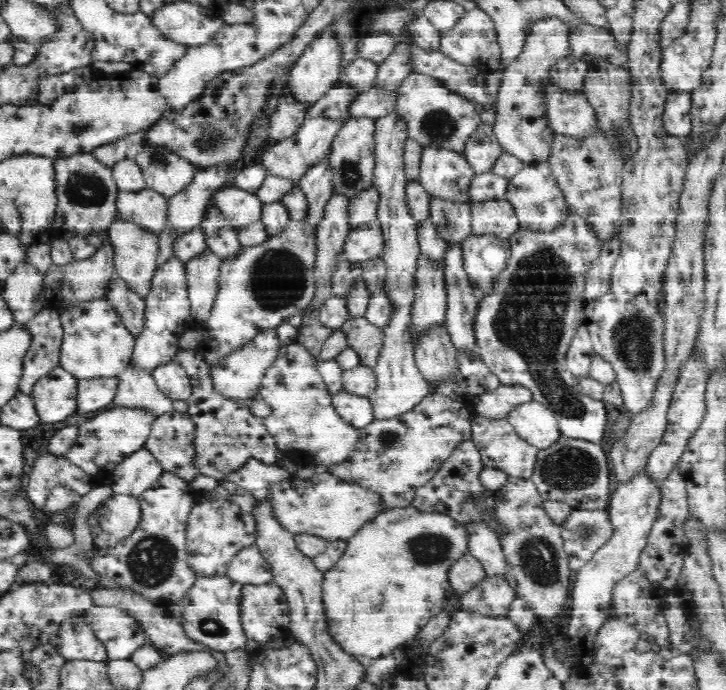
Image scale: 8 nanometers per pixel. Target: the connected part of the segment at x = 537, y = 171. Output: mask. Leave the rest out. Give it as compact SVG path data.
M549 163L540 164L539 167L524 164L522 172L510 179L507 201L515 207L516 216L520 219L522 228L534 232L554 232L560 226L564 226L566 218L571 214L564 193L554 178Z

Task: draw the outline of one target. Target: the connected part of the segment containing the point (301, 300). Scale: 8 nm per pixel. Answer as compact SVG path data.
M290 221L280 234L252 248L244 248L244 252L234 262L224 262L220 272L220 290L210 314L210 320L202 326L208 330L210 345L203 355L211 367L218 368L226 363L228 356L243 351L252 340L256 340L262 331L276 328L310 309L316 296L316 264L319 262L319 240L316 238L317 225L306 221Z

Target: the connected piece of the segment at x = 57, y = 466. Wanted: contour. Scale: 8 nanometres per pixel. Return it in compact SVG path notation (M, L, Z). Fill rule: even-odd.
M46 451L28 467L25 491L27 500L42 509L46 499L56 486L65 486L80 497L90 492L97 483L76 464L61 455Z

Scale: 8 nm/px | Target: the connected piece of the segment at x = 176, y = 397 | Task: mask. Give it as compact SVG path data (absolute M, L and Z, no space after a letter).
M176 360L154 368L153 377L160 394L170 401L186 401L192 395L192 379Z

